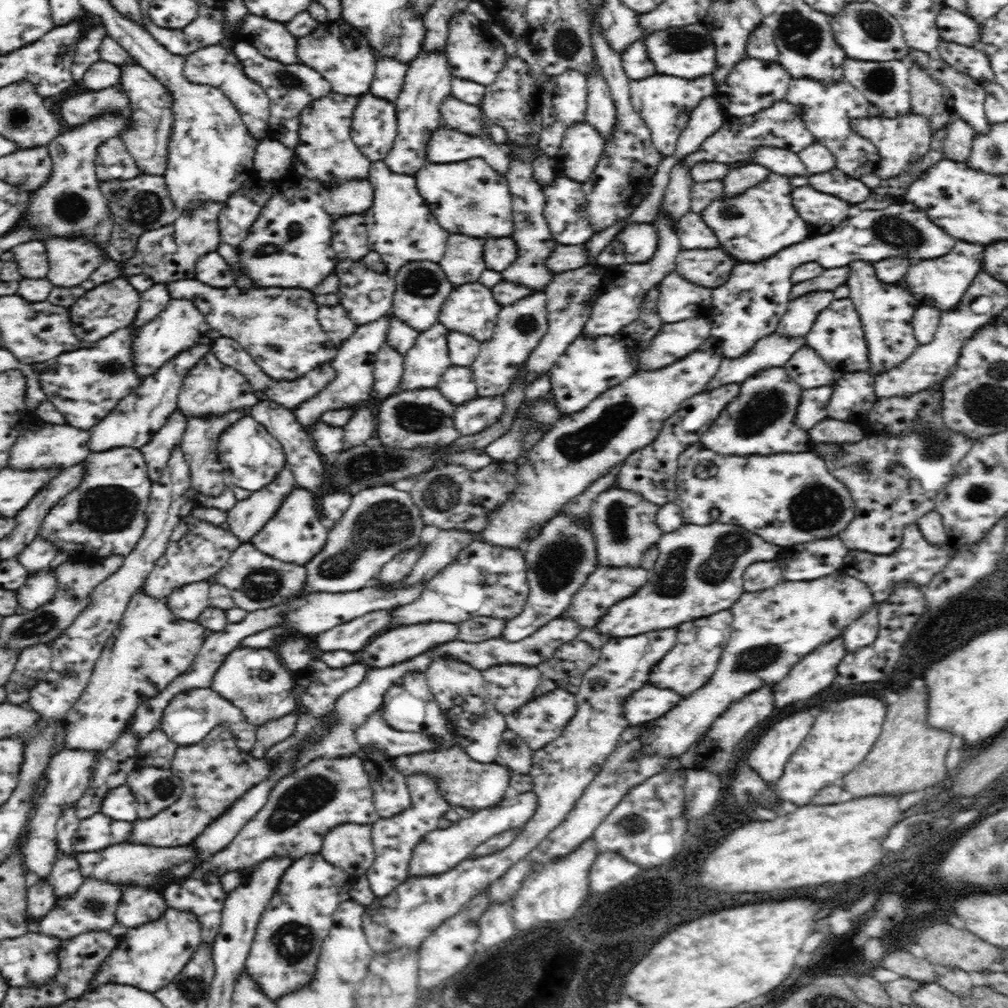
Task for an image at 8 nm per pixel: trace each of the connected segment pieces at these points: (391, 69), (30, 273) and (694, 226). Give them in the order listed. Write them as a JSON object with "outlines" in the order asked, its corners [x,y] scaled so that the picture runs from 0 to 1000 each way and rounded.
{"outlines":[[[[375,57],[366,91],[373,97],[391,102],[399,89],[405,66],[406,63],[399,63],[392,58]]],[[[24,240],[16,246],[12,246],[14,258],[20,266],[20,272],[24,276],[44,276],[48,270],[48,256],[46,246],[42,240]]],[[[683,212],[679,214],[675,220],[671,220],[671,225],[675,228],[675,240],[677,244],[681,244],[681,248],[687,246],[712,246],[712,236],[706,230],[706,226],[702,226],[696,218],[696,214],[692,212]]]]}

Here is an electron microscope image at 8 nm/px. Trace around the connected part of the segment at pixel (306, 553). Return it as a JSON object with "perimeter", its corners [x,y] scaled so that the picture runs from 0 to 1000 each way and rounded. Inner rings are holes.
{"perimeter":[[[295,482],[280,497],[278,506],[249,536],[254,546],[270,554],[303,561],[312,551],[314,551],[320,545],[324,537],[325,527],[324,522],[319,520],[315,509],[313,509],[312,492],[308,490],[308,487]]]}

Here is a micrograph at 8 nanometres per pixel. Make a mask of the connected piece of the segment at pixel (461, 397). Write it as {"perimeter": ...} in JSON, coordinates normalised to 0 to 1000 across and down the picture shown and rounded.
{"perimeter":[[[444,364],[434,383],[437,390],[451,402],[472,395],[472,377],[466,364]]]}

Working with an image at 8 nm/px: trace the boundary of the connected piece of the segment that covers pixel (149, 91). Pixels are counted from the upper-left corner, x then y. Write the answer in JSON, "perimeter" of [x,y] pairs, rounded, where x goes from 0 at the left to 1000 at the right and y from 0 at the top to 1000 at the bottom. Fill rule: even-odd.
{"perimeter":[[[131,62],[118,66],[121,68],[119,84],[122,91],[127,94],[127,100],[131,105],[131,121],[120,132],[120,139],[132,155],[140,172],[163,176],[167,166],[167,147],[173,123],[171,94],[141,64]]]}

